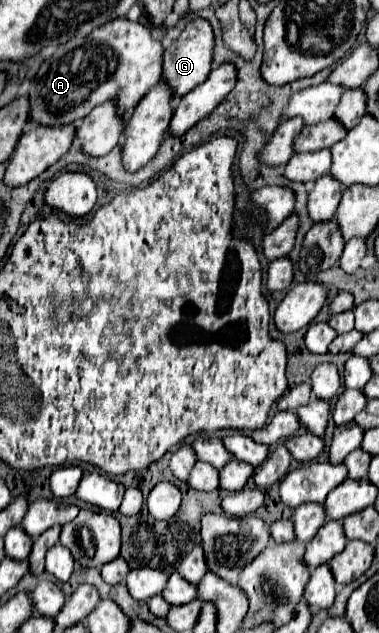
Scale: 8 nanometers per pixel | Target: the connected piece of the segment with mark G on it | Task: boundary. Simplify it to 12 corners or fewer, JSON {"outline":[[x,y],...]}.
{"outline":[[206,20],[186,24],[164,48],[162,82],[174,100],[212,68],[214,36]]}

